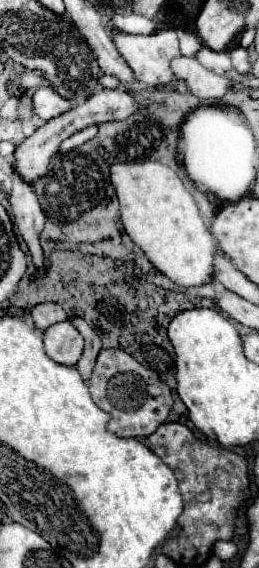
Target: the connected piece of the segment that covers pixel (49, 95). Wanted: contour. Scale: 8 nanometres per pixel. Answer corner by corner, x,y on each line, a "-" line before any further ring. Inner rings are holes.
38,88
30,98
30,110
34,116
42,118
42,120
50,120
56,118
60,114
64,114
70,108
70,102
60,98
52,88

